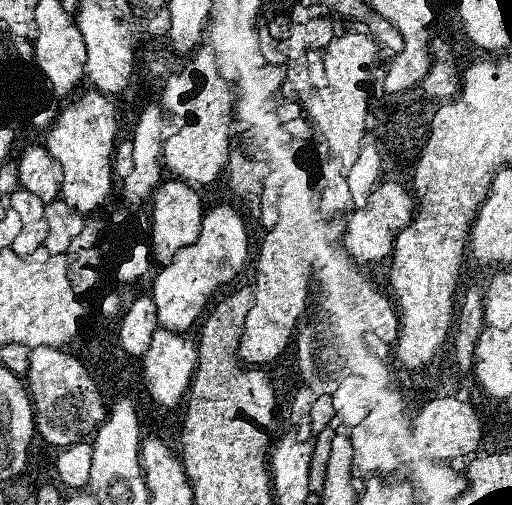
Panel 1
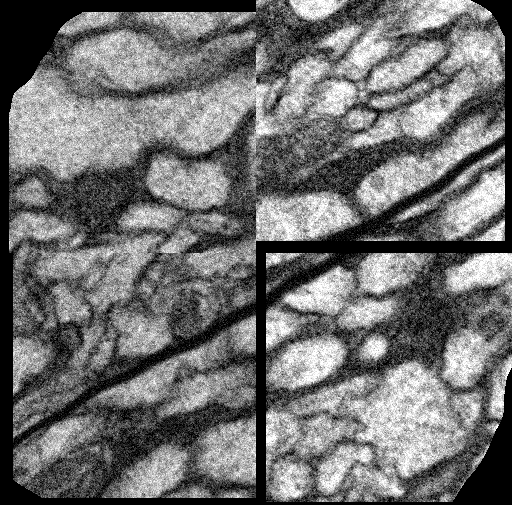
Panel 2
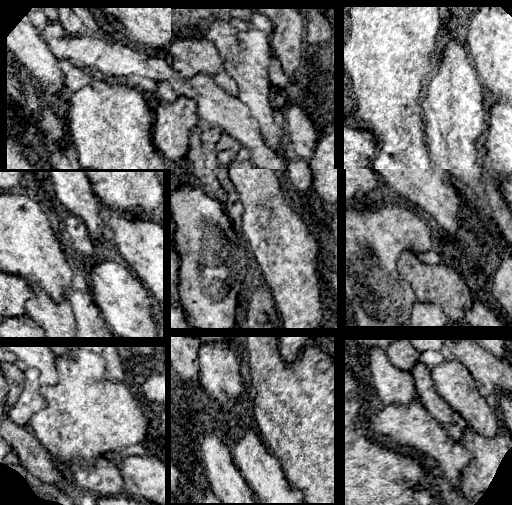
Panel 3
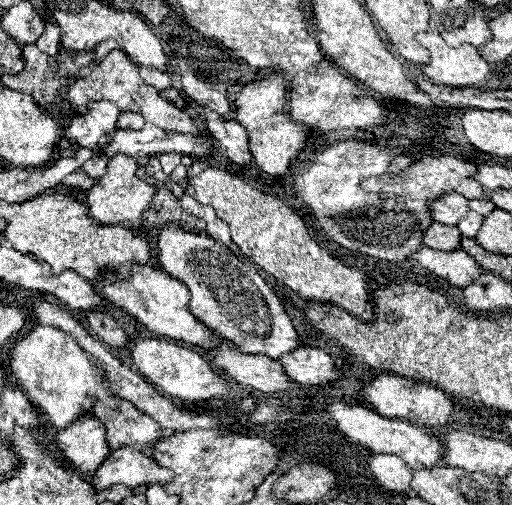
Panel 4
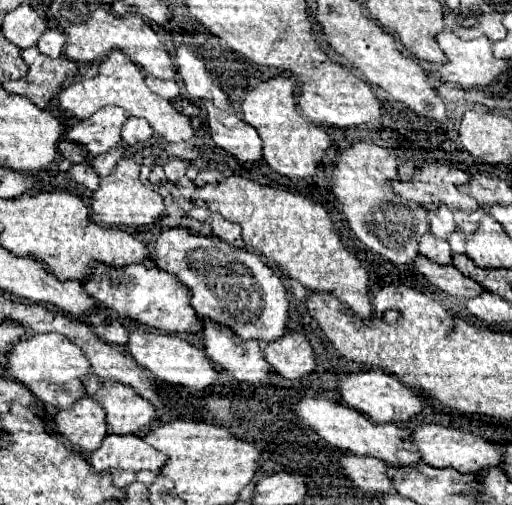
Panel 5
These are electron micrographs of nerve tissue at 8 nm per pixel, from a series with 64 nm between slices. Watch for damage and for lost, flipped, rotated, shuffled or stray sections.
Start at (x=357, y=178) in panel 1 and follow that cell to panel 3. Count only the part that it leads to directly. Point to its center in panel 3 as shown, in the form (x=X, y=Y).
(x=305, y=136)

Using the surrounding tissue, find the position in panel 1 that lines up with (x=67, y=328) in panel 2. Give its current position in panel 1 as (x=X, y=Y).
(x=290, y=31)

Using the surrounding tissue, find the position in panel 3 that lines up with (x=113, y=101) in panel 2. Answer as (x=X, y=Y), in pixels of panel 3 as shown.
(x=412, y=89)

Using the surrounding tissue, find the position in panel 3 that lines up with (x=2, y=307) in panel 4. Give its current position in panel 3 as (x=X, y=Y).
(x=17, y=159)

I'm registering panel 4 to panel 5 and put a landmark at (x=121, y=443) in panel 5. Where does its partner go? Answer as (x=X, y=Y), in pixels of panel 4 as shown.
(x=120, y=458)

